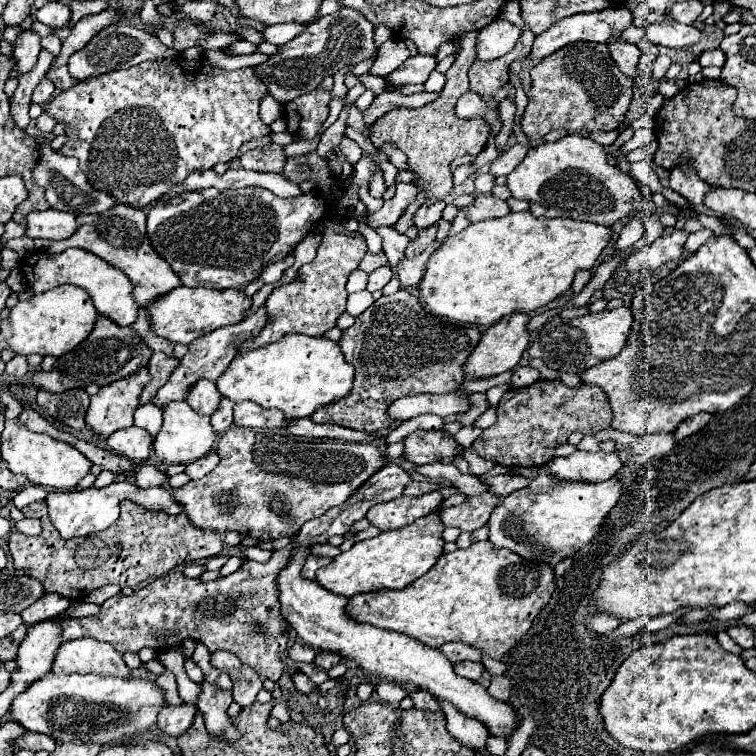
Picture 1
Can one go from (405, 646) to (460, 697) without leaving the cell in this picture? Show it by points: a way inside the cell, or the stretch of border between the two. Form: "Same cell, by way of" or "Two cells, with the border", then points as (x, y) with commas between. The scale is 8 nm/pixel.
Same cell, by way of (437, 675)

